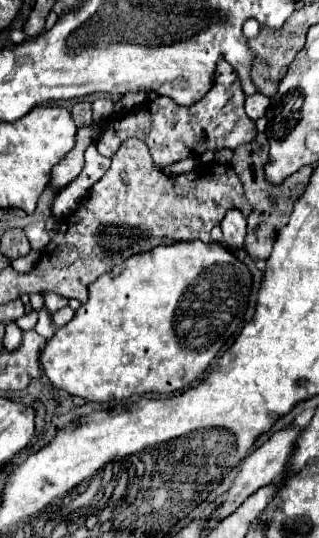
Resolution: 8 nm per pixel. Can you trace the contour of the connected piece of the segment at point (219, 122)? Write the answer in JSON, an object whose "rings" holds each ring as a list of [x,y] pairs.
{"rings":[[[221,62],[217,64],[217,80],[213,88],[193,106],[177,106],[167,96],[157,96],[151,102],[141,104],[135,112],[121,114],[115,118],[109,118],[105,124],[99,124],[99,138],[97,138],[97,150],[103,156],[113,156],[121,142],[127,138],[139,138],[147,144],[153,160],[157,162],[157,168],[165,168],[169,164],[175,164],[179,160],[189,158],[193,152],[195,156],[203,154],[205,150],[223,150],[223,148],[237,148],[239,144],[247,144],[257,134],[255,122],[245,116],[243,110],[245,94],[241,90],[241,82],[237,72]]]}

